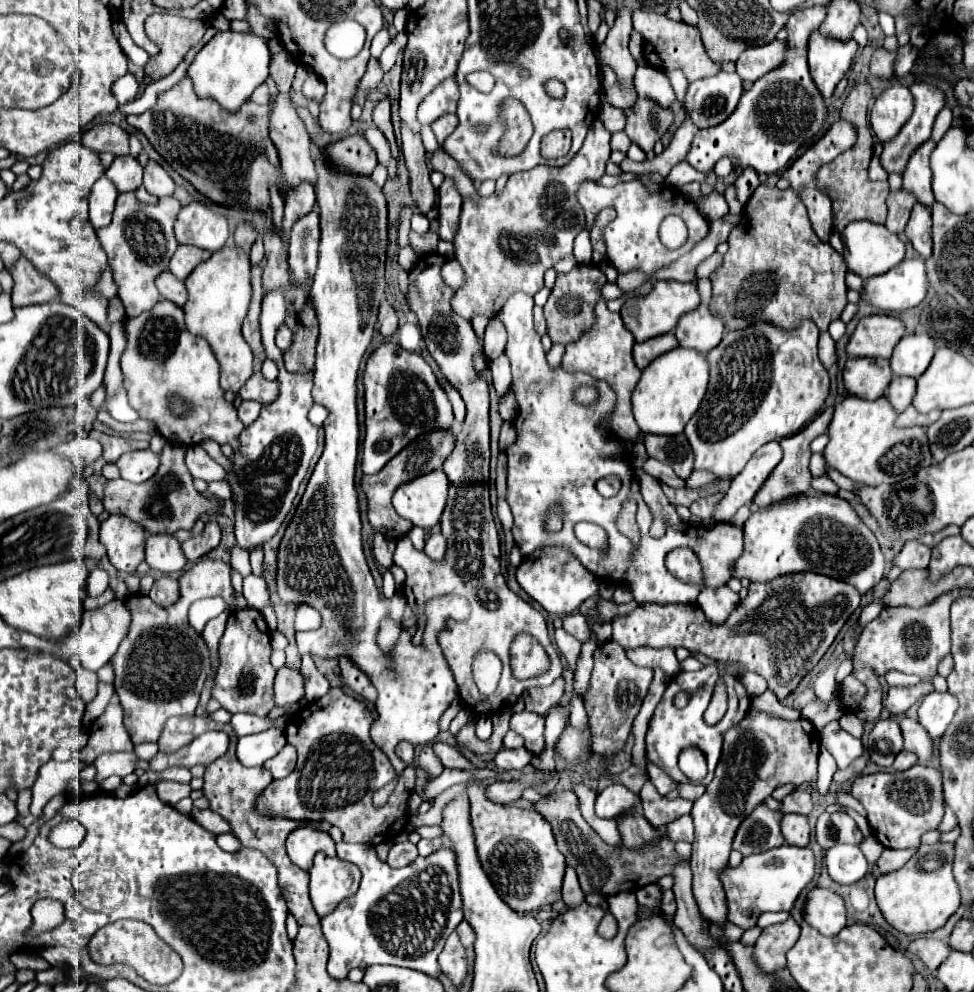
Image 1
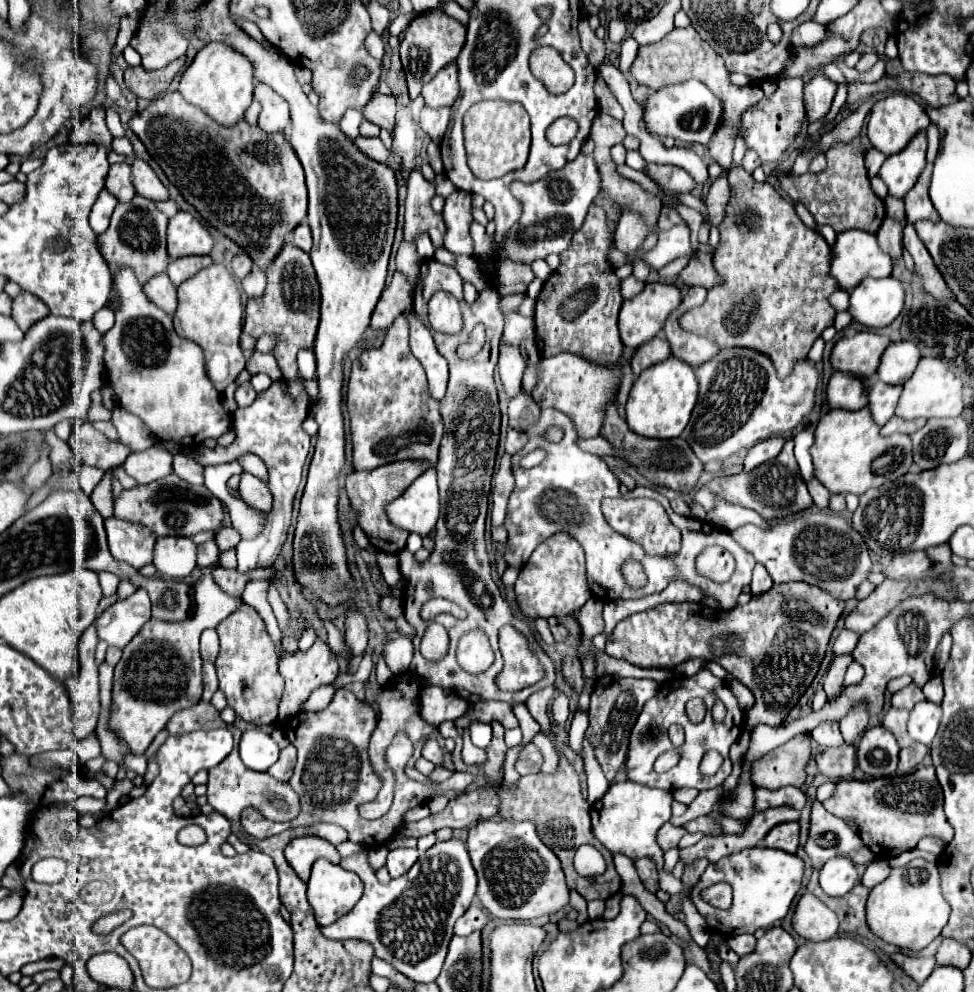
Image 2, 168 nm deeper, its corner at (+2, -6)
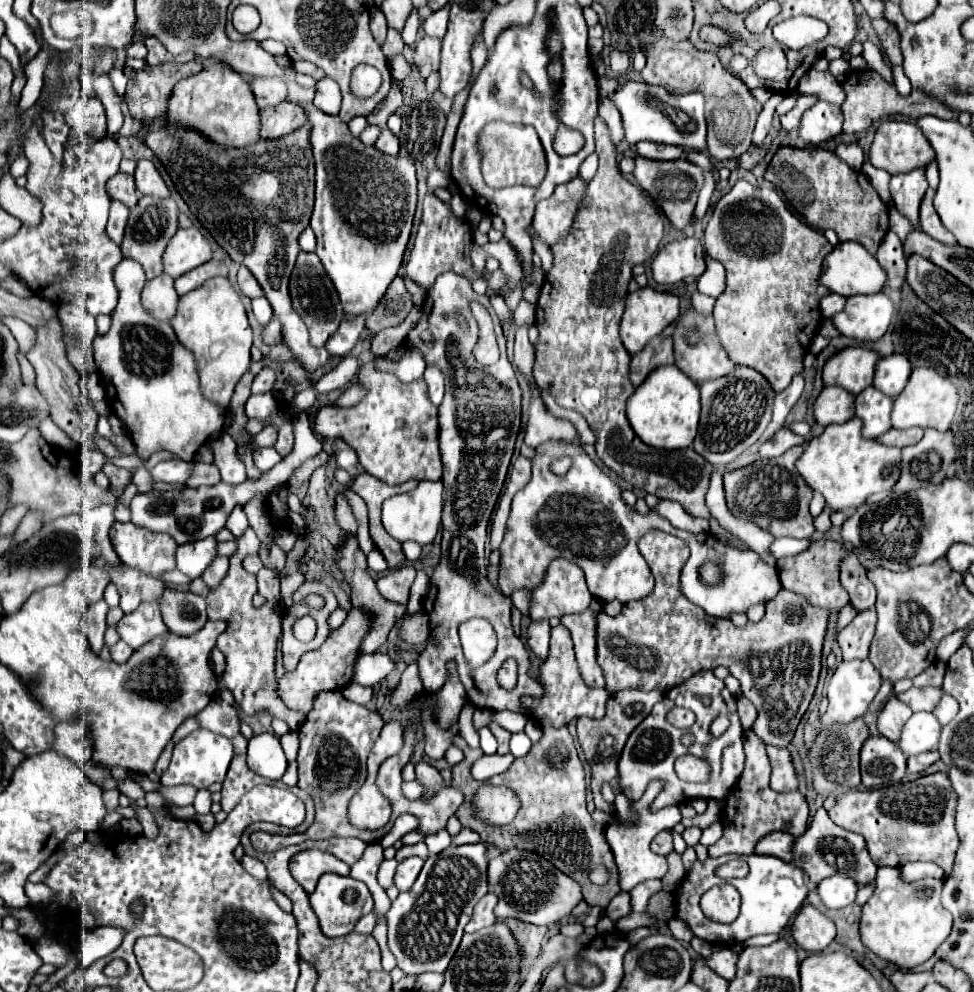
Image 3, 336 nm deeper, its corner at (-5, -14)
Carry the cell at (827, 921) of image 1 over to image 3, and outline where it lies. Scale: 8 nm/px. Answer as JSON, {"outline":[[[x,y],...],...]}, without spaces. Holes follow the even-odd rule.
{"outline":[[[804,904],[798,910],[790,930],[796,946],[804,948],[806,952],[822,952],[836,936],[834,922],[810,904]]]}

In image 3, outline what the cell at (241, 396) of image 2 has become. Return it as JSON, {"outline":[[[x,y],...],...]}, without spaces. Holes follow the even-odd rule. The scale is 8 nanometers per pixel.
{"outline":[[[270,366],[262,368],[262,372],[254,378],[254,384],[252,384],[252,394],[272,390],[272,388],[274,388],[274,382],[276,382],[276,372],[274,372],[274,368],[270,368]]]}

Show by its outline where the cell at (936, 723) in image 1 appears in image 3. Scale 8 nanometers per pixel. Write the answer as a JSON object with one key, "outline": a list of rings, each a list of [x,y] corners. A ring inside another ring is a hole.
{"outline":[[[930,712],[912,714],[910,720],[904,724],[900,734],[900,750],[908,756],[922,754],[928,750],[938,750],[940,740],[940,724]]]}

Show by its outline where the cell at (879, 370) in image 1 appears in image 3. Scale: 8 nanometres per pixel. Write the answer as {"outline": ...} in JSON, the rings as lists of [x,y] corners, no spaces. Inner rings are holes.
{"outline":[[[826,386],[814,402],[816,424],[828,426],[834,422],[846,422],[854,416],[854,396],[838,386]]]}

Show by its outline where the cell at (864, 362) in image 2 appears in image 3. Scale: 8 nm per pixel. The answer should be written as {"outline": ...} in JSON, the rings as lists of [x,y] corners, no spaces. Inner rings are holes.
{"outline":[[[848,346],[826,360],[822,368],[822,382],[824,386],[840,386],[856,396],[864,388],[872,386],[878,358],[880,356],[868,348]]]}

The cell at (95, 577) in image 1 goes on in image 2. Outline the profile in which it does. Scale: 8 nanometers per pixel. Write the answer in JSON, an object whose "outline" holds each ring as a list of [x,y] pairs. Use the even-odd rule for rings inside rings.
{"outline":[[[99,572],[99,584],[103,588],[103,596],[111,596],[117,590],[119,576],[115,576],[111,572]]]}

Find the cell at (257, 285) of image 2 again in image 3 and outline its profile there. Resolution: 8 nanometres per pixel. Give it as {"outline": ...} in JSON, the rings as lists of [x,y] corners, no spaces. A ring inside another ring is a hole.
{"outline":[[[254,298],[252,300],[252,312],[254,312],[254,316],[256,316],[256,320],[264,326],[264,324],[268,324],[270,320],[272,320],[272,308],[270,308],[270,302],[266,300],[266,298]]]}

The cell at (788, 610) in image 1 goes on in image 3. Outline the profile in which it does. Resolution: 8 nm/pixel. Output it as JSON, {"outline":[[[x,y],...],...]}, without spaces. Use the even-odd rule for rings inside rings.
{"outline":[[[648,532],[638,544],[640,544],[642,556],[646,558],[656,578],[656,586],[648,596],[628,602],[618,616],[612,618],[606,612],[600,612],[596,616],[596,646],[598,646],[596,656],[606,678],[606,690],[610,694],[616,694],[620,690],[666,692],[678,686],[680,682],[688,680],[700,670],[728,666],[730,674],[740,680],[744,696],[758,710],[758,718],[752,726],[756,736],[766,746],[786,748],[792,742],[796,726],[802,720],[818,684],[820,652],[822,652],[822,640],[826,634],[828,612],[822,608],[814,608],[812,604],[806,604],[802,596],[782,588],[778,596],[766,604],[766,616],[758,624],[748,622],[744,628],[736,628],[730,620],[708,616],[702,608],[692,604],[680,592],[680,570],[690,556],[686,544],[680,538],[664,532]]]}

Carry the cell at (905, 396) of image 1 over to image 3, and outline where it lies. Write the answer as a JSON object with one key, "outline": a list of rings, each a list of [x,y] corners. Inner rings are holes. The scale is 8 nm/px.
{"outline":[[[866,388],[854,400],[856,416],[862,420],[862,436],[864,438],[878,438],[890,426],[890,408],[892,398],[882,396],[876,388]]]}

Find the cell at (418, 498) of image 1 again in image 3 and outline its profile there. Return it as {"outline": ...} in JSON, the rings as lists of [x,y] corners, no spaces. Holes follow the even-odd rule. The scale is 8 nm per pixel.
{"outline":[[[420,482],[412,492],[388,498],[382,504],[382,524],[386,532],[398,542],[414,540],[418,544],[430,544],[440,530],[440,514],[444,502],[442,490],[444,486],[440,482]]]}

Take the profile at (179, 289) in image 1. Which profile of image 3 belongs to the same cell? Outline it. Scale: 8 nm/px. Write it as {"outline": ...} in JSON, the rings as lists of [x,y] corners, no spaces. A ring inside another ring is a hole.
{"outline":[[[166,274],[150,280],[142,290],[142,298],[144,298],[144,310],[160,322],[168,322],[178,306],[174,280],[170,280],[170,276]]]}

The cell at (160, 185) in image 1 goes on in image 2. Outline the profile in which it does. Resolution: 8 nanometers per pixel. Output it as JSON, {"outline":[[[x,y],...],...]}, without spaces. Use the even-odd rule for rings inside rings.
{"outline":[[[135,158],[131,162],[131,166],[133,166],[133,186],[135,186],[139,196],[155,200],[155,202],[169,200],[167,188],[163,186],[163,182],[157,178],[157,174],[153,172],[153,168],[147,162]]]}

